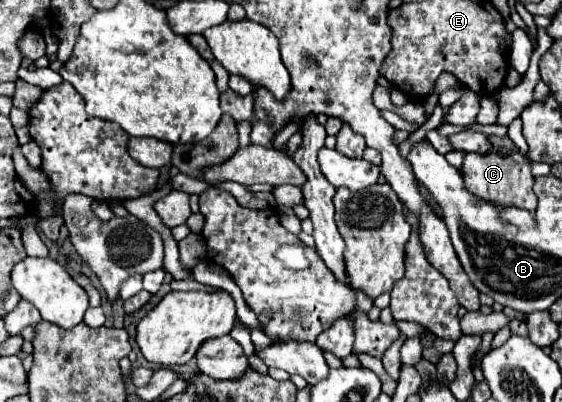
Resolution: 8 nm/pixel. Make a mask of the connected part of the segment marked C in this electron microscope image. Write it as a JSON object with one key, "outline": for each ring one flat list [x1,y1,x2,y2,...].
{"outline":[[490,136,490,140,492,140,492,150,488,154,470,152,464,158,462,168,466,170,466,174,464,174,466,190,472,192,478,198,484,198,486,202,494,202,494,204,500,204,504,208,506,206,516,206,516,208,524,208,528,212,534,212,538,200,532,192,534,176,530,172,530,164,516,150,516,146,512,144,512,140,508,136,506,138]]}

